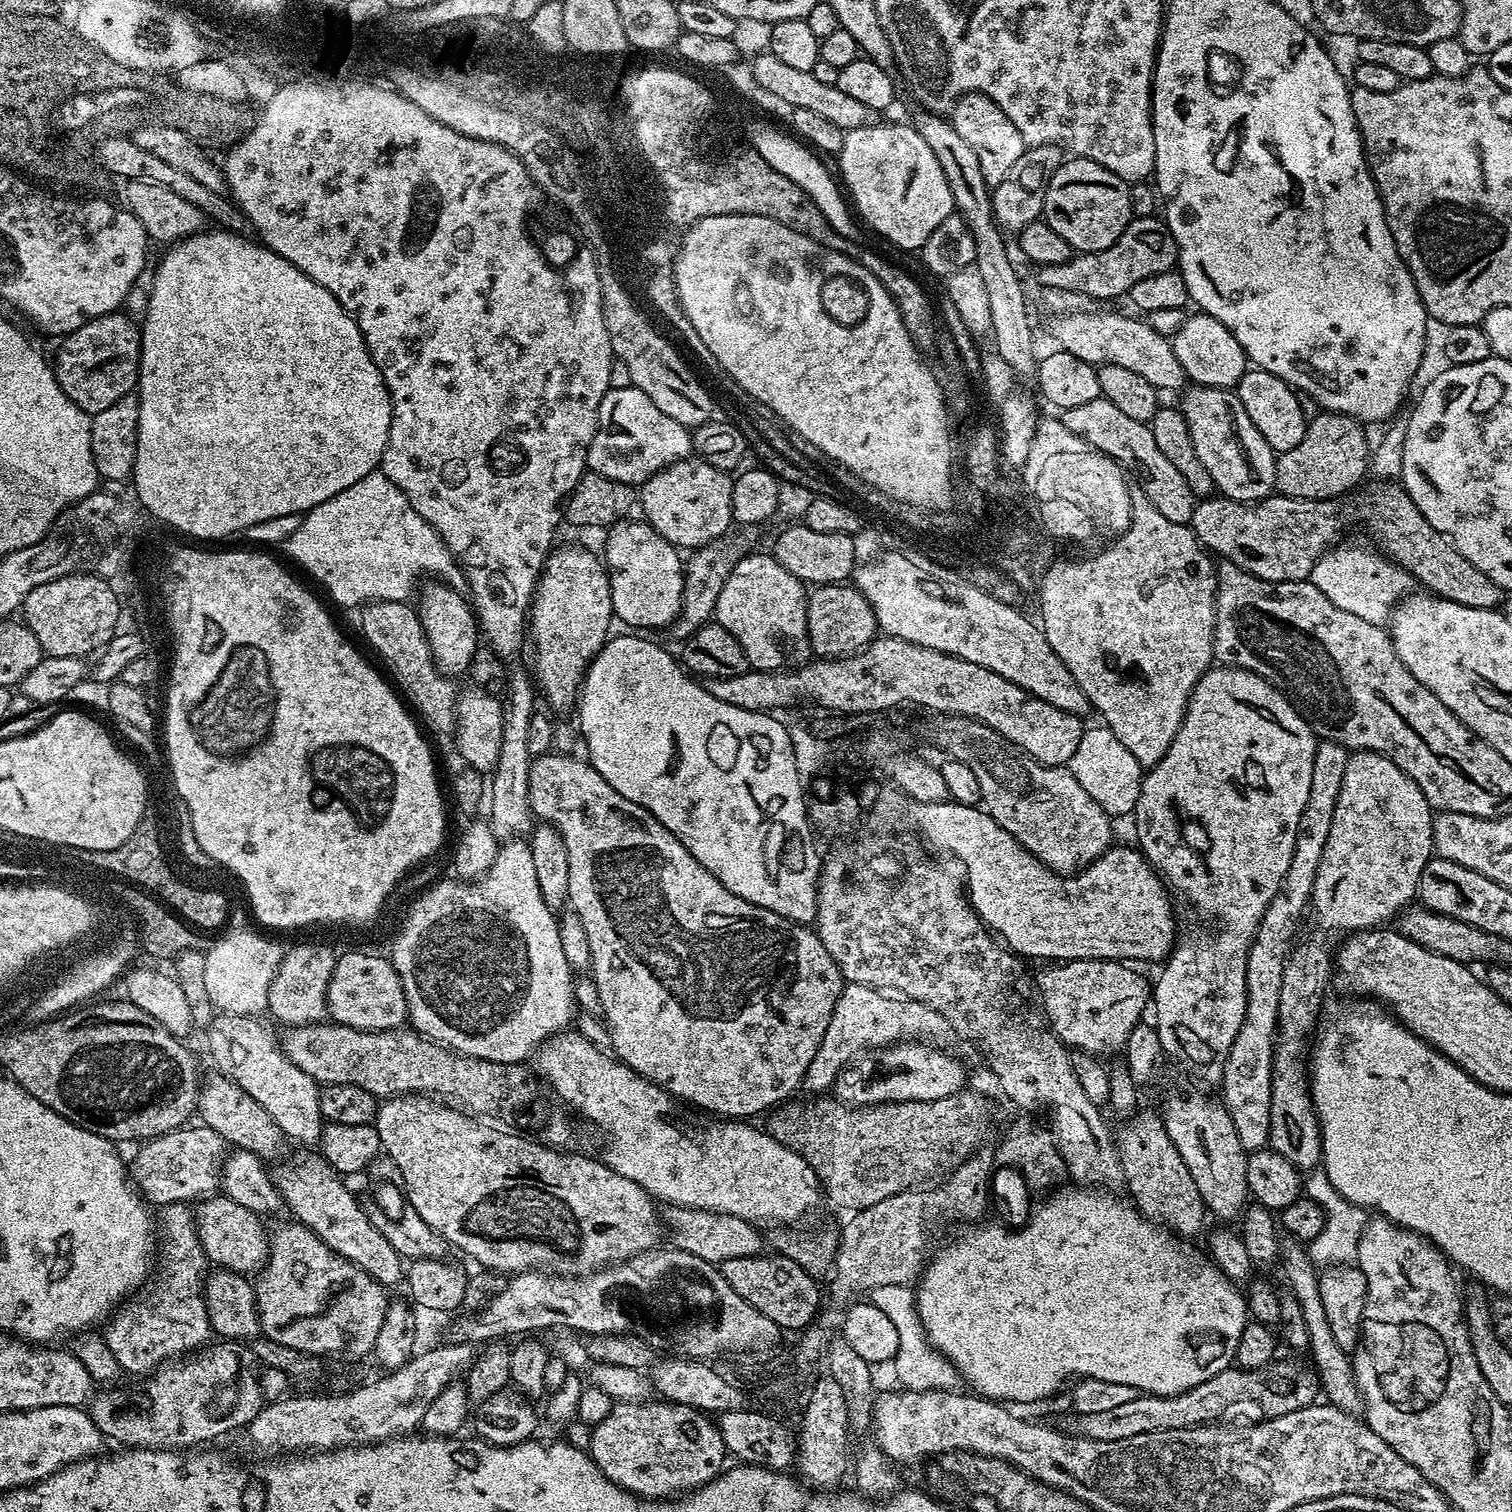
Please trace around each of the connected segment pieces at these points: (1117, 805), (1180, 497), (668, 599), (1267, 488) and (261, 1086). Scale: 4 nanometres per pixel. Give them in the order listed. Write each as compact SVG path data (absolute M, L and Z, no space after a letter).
M1106 726L1089 727L1078 742L1078 750L1074 750L1070 761L1071 772L1079 785L1090 794L1094 802L1098 802L1102 810L1111 818L1135 813L1142 769L1140 763L1114 738L1114 734Z
M1103 398L1086 402L1082 406L1063 409L1062 419L1066 430L1070 430L1098 451L1105 452L1125 473L1130 474L1144 491L1154 510L1158 510L1158 514L1163 514L1165 518L1170 518L1170 522L1179 524L1188 524L1191 521L1197 497L1192 495L1190 486L1186 486L1186 478L1182 478L1182 474L1178 474L1174 465L1164 457L1162 450L1158 450L1148 424L1134 422L1134 418L1129 418L1127 414L1122 414L1122 410L1114 407L1114 402Z
M619 519L607 529L602 551L615 619L629 624L632 630L671 625L684 603L686 568L682 560L680 564L681 553L643 519L632 519Z
M1192 384L1183 389L1180 397L1179 410L1186 418L1194 450L1202 466L1206 466L1210 473L1215 491L1225 500L1238 500L1242 504L1265 500L1273 495L1277 453L1272 451L1266 438L1258 434L1235 391Z
M223 1015L208 1032L215 1069L252 1096L289 1139L315 1145L323 1135L320 1088L308 1072L294 1066L271 1032L255 1017Z

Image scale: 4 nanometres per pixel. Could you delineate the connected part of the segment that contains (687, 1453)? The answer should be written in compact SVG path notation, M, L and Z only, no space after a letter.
M616 1402L602 1419L600 1424L591 1429L592 1444L590 1455L598 1470L606 1474L610 1482L619 1488L645 1500L662 1500L677 1494L688 1494L693 1490L715 1480L725 1471L725 1446L715 1423L708 1424L709 1417L689 1405L673 1402L648 1404L649 1402Z

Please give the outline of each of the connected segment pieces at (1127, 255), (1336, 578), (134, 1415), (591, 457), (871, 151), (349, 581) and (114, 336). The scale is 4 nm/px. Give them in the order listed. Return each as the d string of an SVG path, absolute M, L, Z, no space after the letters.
M1138 216L1128 221L1126 230L1106 250L1074 254L1058 266L1040 268L1041 289L1070 290L1082 294L1089 301L1127 297L1128 292L1142 278L1171 272L1178 264L1178 245L1170 234L1167 223L1156 216Z
M1360 544L1329 548L1312 568L1310 579L1326 598L1330 598L1330 602L1334 602L1334 606L1338 606L1338 610L1358 614L1358 618L1366 618L1366 622L1381 626L1389 623L1397 604L1414 588L1413 578L1407 570L1393 564L1375 547L1363 548Z
M212 1342L175 1362L157 1368L151 1373L147 1381L148 1392L141 1394L141 1404L137 1408L124 1408L128 1400L122 1393L104 1390L101 1391L104 1392L101 1396L96 1394L91 1397L86 1411L105 1438L109 1441L117 1440L124 1444L120 1446L127 1446L129 1449L192 1450L197 1446L211 1445L208 1444L211 1440L216 1440L235 1428L243 1429L251 1424L266 1400L260 1390L257 1369L252 1369L253 1361L247 1355L244 1357L240 1348L241 1345L236 1342Z
M609 388L598 406L598 422L588 447L587 467L614 482L639 486L675 460L689 459L693 452L689 429L662 414L642 390Z
M881 122L846 132L838 160L840 160L840 172L844 175L842 184L855 211L860 211L861 218L877 232L873 233L887 240L889 245L897 244L900 248L921 249L930 234L934 233L935 228L954 212L950 186L946 186L946 174L942 174L942 166L938 166L938 158L934 158L934 150L930 150L930 146L922 142L922 134L918 134L911 123Z
M379 470L366 474L366 478L358 478L358 482L346 486L342 494L334 494L334 498L303 513L298 530L294 530L286 542L287 548L289 558L301 564L328 591L329 598L344 608L355 609L374 600L407 601L408 595L417 591L419 576L437 572L440 575L437 577L448 578L444 576L458 572L453 554L439 534L424 521L418 510L414 510L414 506L410 506L406 494L402 494L402 490Z
M123 311L107 312L104 316L94 318L78 330L68 333L59 341L60 349L54 359L54 371L58 378L58 386L70 398L70 402L77 404L83 412L95 418L102 410L114 406L118 398L133 395L137 391L140 379L140 328L128 316L123 316Z

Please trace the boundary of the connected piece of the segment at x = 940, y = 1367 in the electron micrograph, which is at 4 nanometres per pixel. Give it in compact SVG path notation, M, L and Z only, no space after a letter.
M880 1286L868 1294L868 1302L890 1319L898 1333L898 1350L892 1361L894 1374L903 1389L912 1391L955 1391L961 1385L959 1372L929 1343L916 1310L915 1291L909 1286Z

